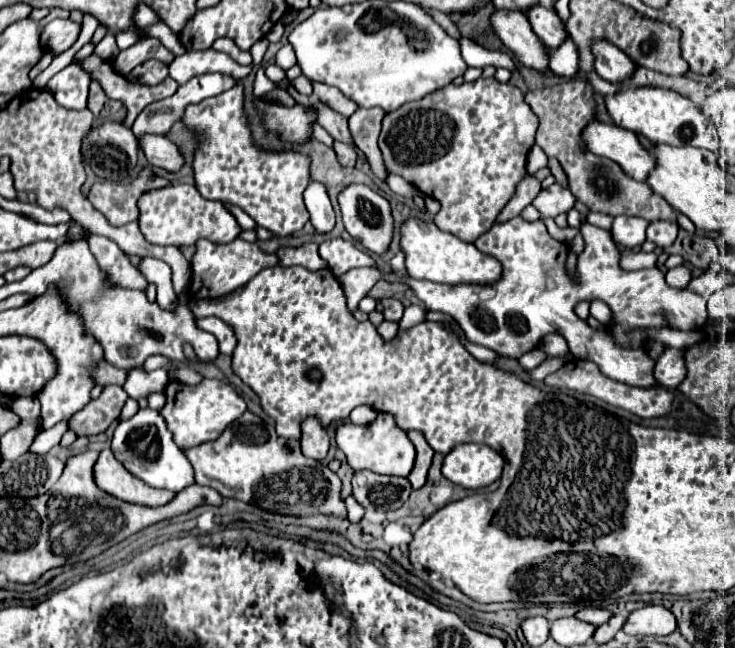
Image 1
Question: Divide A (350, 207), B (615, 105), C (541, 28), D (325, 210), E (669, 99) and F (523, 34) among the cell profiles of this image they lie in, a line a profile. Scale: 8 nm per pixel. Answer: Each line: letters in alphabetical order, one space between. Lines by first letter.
A
B E
C
D
F

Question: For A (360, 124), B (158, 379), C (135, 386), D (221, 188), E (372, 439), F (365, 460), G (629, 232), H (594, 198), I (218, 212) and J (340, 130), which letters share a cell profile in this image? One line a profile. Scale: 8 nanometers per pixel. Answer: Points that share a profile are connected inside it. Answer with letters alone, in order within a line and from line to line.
A
B C
D
E F
G
H
I
J

